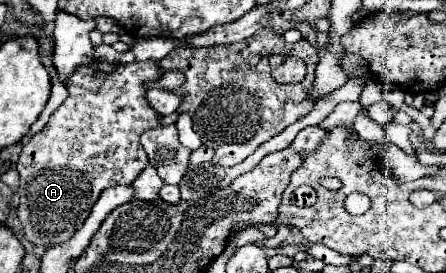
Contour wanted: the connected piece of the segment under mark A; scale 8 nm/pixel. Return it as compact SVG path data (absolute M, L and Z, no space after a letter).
M94 61L72 73L68 81L68 99L54 111L46 127L34 135L22 149L16 163L20 173L20 205L18 219L24 229L24 237L34 247L52 247L68 241L80 225L84 225L92 205L98 201L100 193L114 185L132 185L140 171L148 165L148 155L140 145L140 135L158 125L158 113L146 101L146 81L158 79L158 63L106 63Z

